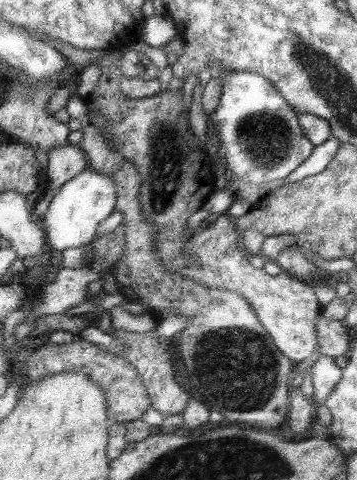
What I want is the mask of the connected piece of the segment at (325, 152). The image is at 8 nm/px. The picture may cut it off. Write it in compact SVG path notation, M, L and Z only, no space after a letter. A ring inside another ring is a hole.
M331 134L324 143L313 146L313 150L306 160L302 161L294 171L288 173L288 176L284 178L282 185L288 185L298 179L304 179L309 176L314 176L320 173L326 164L334 157L335 151L338 149L339 141L332 137Z

